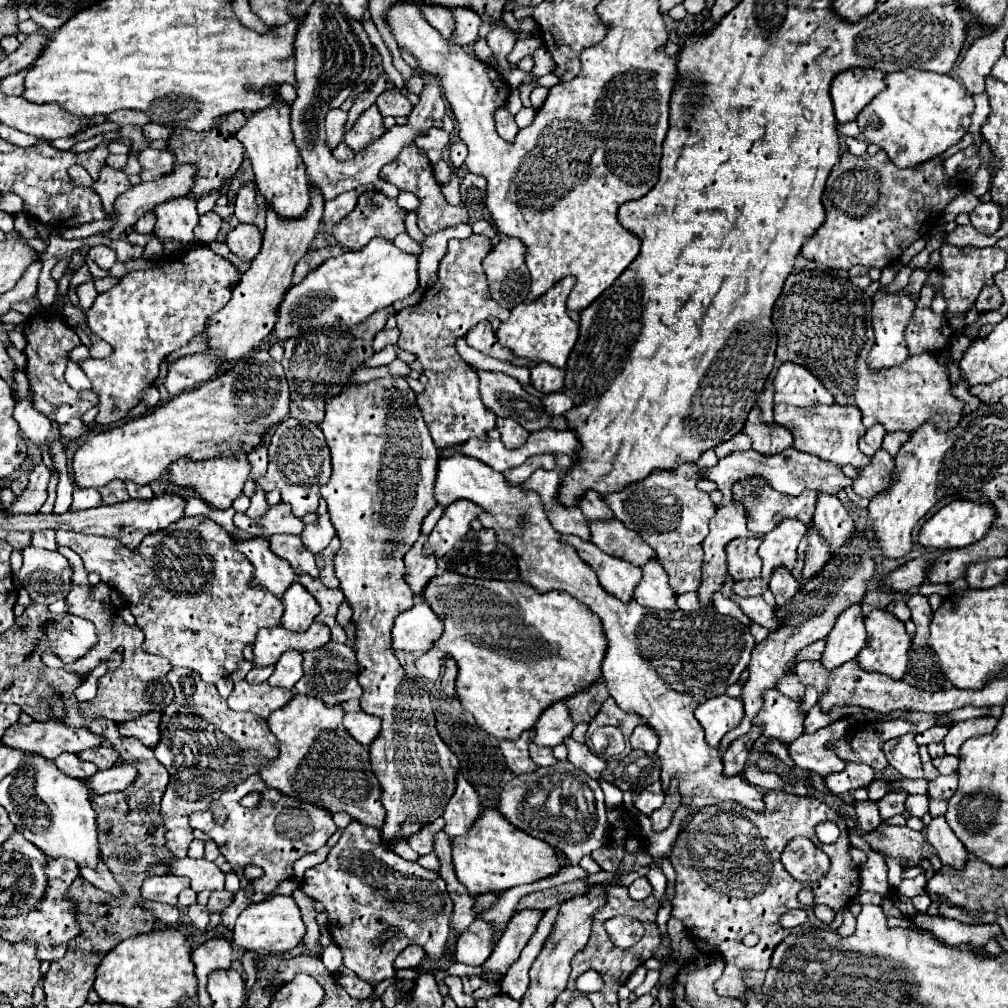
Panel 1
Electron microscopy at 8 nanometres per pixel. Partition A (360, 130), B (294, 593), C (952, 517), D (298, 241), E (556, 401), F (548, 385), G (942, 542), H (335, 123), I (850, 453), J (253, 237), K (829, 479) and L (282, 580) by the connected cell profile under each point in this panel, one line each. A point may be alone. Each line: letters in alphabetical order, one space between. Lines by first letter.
A
B
C G
D
E
F
H
I
J
K
L

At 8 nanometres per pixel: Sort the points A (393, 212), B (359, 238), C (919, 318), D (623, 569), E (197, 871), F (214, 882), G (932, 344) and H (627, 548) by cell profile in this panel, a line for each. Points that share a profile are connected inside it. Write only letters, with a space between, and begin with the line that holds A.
A B
C G
D
E F
H

